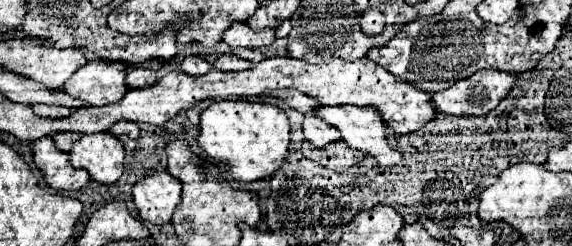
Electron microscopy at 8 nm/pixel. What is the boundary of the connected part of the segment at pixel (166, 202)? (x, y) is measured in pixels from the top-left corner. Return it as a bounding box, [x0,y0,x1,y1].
[133,171,181,225]

